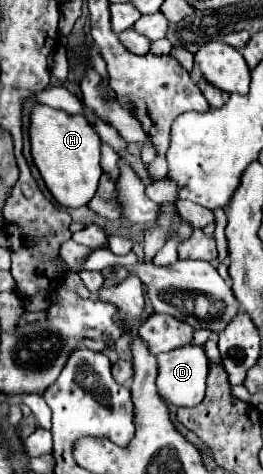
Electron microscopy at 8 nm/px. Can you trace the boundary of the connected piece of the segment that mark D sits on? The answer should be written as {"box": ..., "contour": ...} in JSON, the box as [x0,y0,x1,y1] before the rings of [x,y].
{"box":[156,344,208,406],"contour":[[[188,344],[170,352],[164,352],[158,356],[158,380],[156,386],[160,390],[160,396],[168,404],[176,406],[194,406],[200,404],[206,392],[206,376],[208,376],[208,358],[204,352],[204,346]]]}

